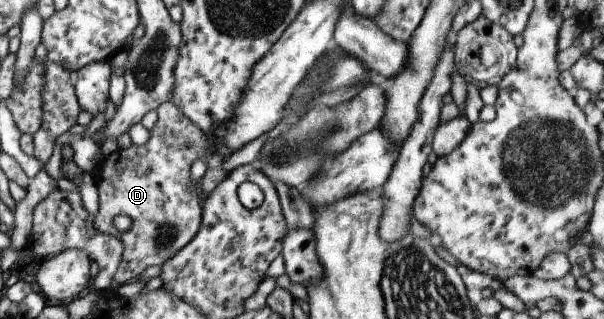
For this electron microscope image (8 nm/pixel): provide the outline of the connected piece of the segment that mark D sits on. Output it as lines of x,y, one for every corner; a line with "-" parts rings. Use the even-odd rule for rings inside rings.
168,100
158,105
158,119
149,133
149,141
145,145
133,145
118,148
112,154
102,158
95,171
95,189
99,198
99,209
92,219
93,229
100,234
116,237
122,245
121,261
113,274
115,287
122,286
130,279
136,279
140,273
150,266
162,266
178,251
187,245
198,232
201,225
202,196
196,186
190,185
189,168
197,158
208,154
207,139
190,124
179,110
-
118,214
126,215
132,224
126,232
118,232
112,225
112,218

